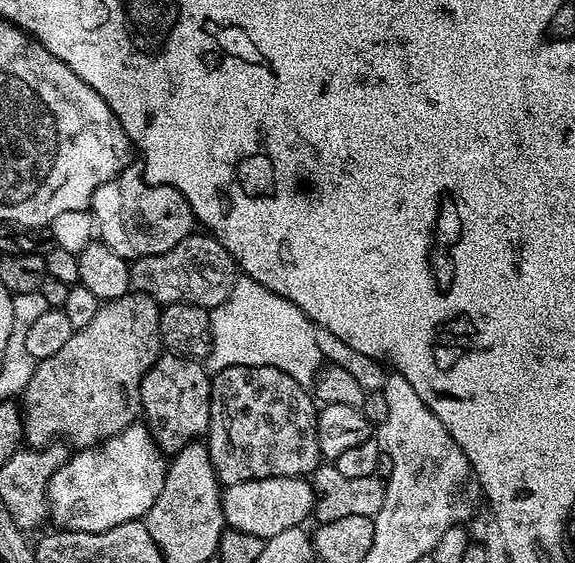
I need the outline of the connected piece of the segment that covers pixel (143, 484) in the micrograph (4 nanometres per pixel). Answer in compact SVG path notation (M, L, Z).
M135 423L124 427L124 431L120 431L115 437L101 441L99 445L91 445L88 449L79 449L73 455L67 456L66 462L58 467L48 483L46 492L49 520L54 520L58 524L55 526L62 531L99 533L108 531L120 523L145 518L152 503L160 499L160 491L164 491L167 464L167 458L158 448L154 436L145 424Z

